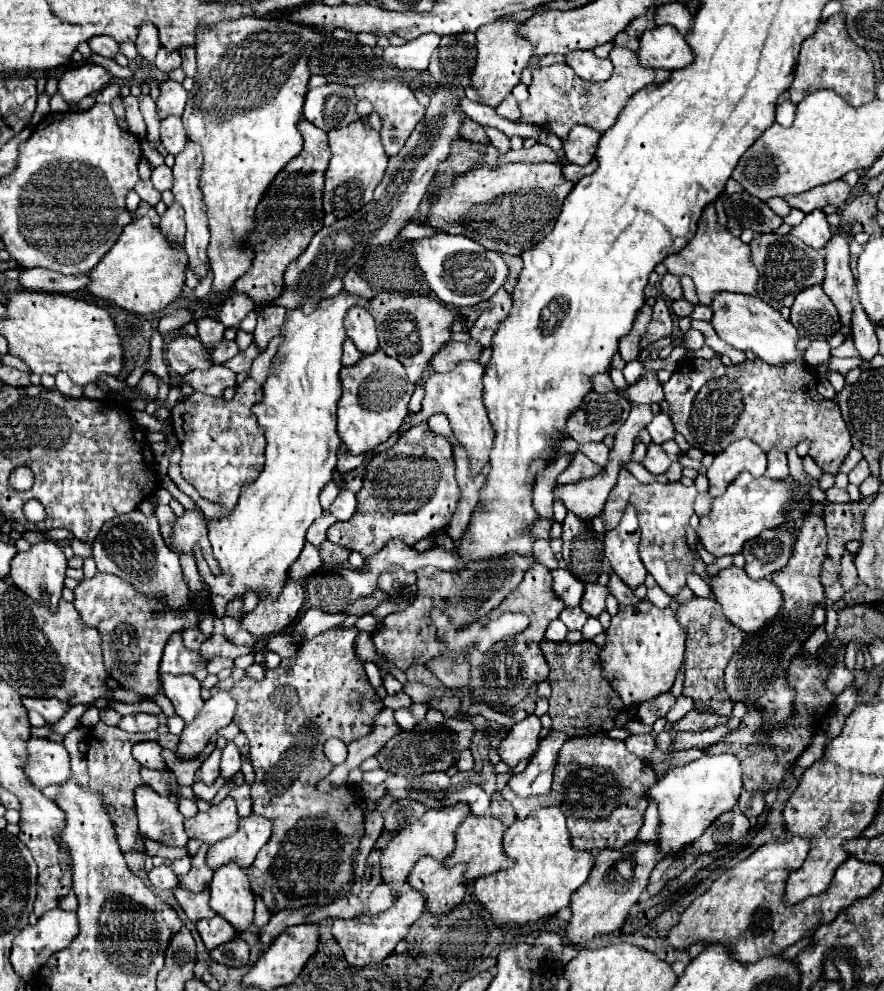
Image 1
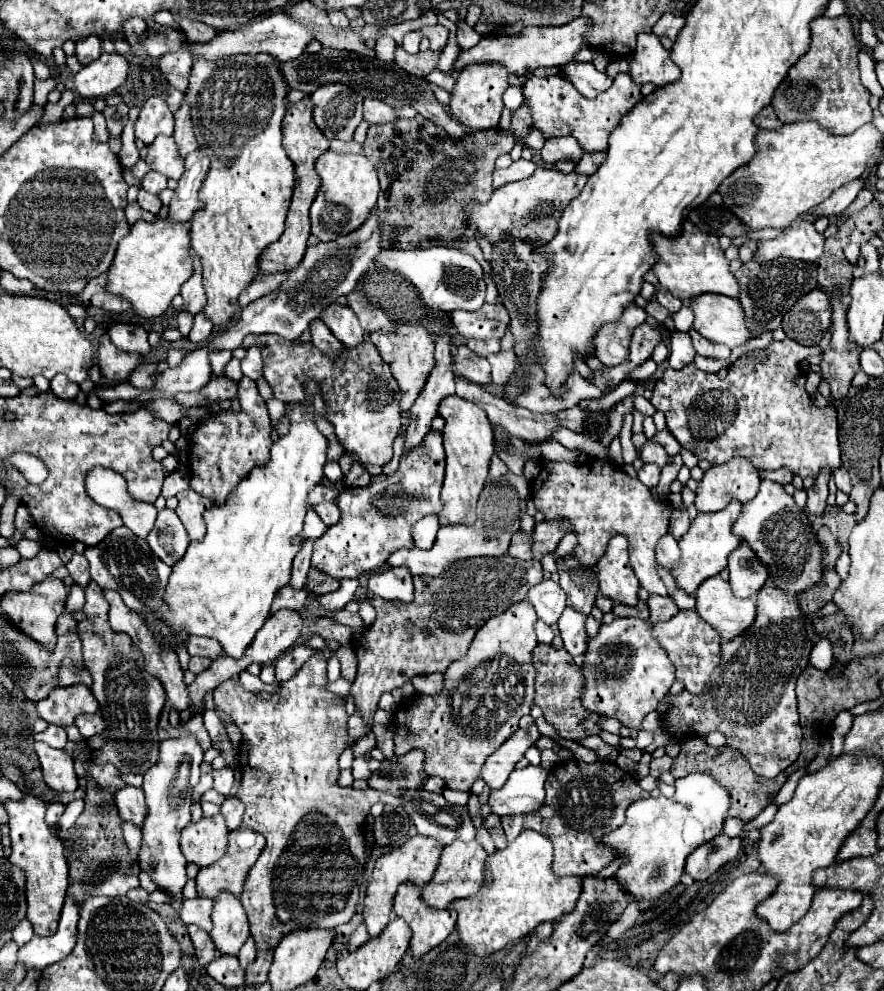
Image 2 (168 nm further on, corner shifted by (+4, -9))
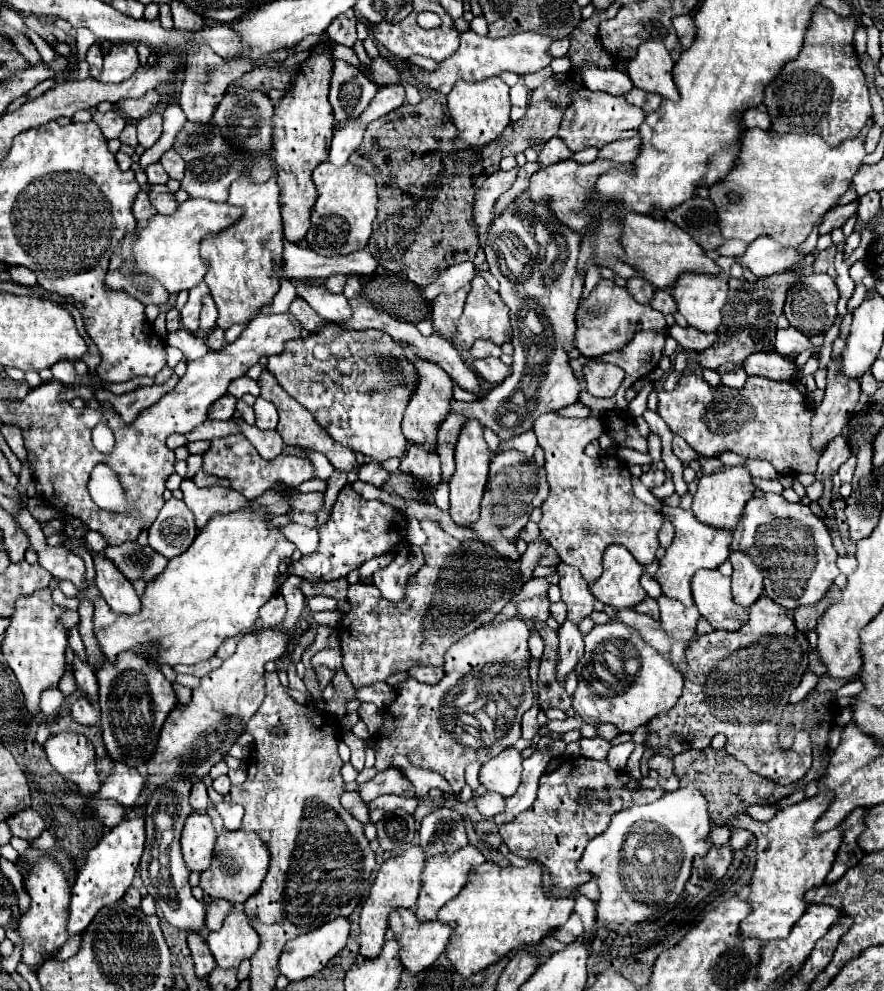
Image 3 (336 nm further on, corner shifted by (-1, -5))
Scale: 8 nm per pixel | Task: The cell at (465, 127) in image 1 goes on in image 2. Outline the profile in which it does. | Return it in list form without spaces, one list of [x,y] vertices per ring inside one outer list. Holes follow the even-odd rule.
[[[323,49],[323,51],[313,53],[313,55],[303,53],[301,57],[297,57],[293,61],[287,61],[281,69],[283,69],[285,81],[289,83],[291,89],[313,93],[321,85],[341,81],[343,85],[349,85],[351,89],[357,89],[357,93],[361,93],[363,97],[379,97],[381,101],[385,101],[391,107],[413,107],[417,113],[421,113],[423,117],[433,121],[437,127],[445,129],[449,133],[449,137],[453,137],[453,139],[461,139],[461,137],[467,135],[465,129],[461,127],[461,123],[455,117],[451,117],[447,113],[447,109],[435,99],[435,95],[429,87],[429,81],[421,79],[421,77],[413,77],[397,65],[387,65],[387,63],[377,61],[377,59],[369,59],[361,53]]]

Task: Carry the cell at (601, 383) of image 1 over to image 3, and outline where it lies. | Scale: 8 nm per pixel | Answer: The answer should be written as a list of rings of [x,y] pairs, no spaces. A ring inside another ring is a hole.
[[[522,193],[516,201],[512,201],[494,221],[492,221],[492,225],[490,225],[490,229],[488,229],[488,237],[486,237],[486,243],[484,243],[484,253],[486,253],[486,263],[490,265],[490,273],[498,279],[498,283],[500,283],[500,289],[498,289],[498,295],[500,295],[500,299],[504,301],[504,305],[510,309],[510,319],[512,319],[512,345],[514,345],[514,365],[512,365],[512,375],[504,381],[504,383],[500,383],[500,385],[496,385],[488,395],[484,395],[482,399],[478,399],[478,401],[474,401],[474,403],[462,403],[462,401],[454,401],[454,405],[452,405],[452,411],[454,413],[464,413],[464,415],[468,415],[468,417],[474,417],[476,421],[480,421],[480,425],[484,427],[484,429],[492,429],[496,435],[498,435],[498,439],[500,441],[508,441],[508,439],[512,439],[512,437],[516,437],[516,435],[522,435],[522,433],[526,433],[526,431],[530,431],[532,429],[532,423],[534,423],[534,419],[538,417],[538,415],[542,415],[542,413],[548,413],[548,411],[558,411],[558,409],[562,409],[562,407],[566,407],[566,405],[572,405],[572,403],[576,403],[578,401],[578,393],[580,393],[580,385],[578,385],[578,381],[576,381],[576,377],[574,377],[574,373],[572,373],[572,367],[568,365],[568,351],[572,349],[572,339],[574,339],[574,333],[576,333],[576,325],[574,325],[574,311],[576,311],[576,307],[578,307],[578,301],[580,301],[580,295],[582,295],[582,289],[584,289],[584,275],[578,271],[578,267],[576,267],[576,263],[578,263],[578,253],[580,253],[580,241],[582,241],[582,235],[580,233],[576,233],[576,231],[572,231],[572,229],[566,229],[566,225],[562,225],[556,217],[554,217],[554,213],[550,213],[550,201],[546,201],[546,197],[542,199],[542,201],[538,201],[536,205],[534,205],[534,213],[528,213],[528,215],[534,215],[534,217],[538,217],[538,219],[544,219],[546,221],[546,225],[548,225],[548,229],[552,231],[552,243],[550,245],[546,245],[546,247],[542,247],[542,245],[538,245],[536,241],[534,241],[534,231],[532,231],[532,225],[526,221],[526,219],[522,219],[522,213],[524,211],[520,211],[520,209],[514,209],[514,207],[518,207],[518,205],[532,205],[532,201],[530,201],[530,197],[526,195],[526,193]],[[532,375],[540,375],[540,385],[538,385],[538,391],[536,391],[536,405],[534,405],[534,411],[532,411],[532,397],[528,397],[528,385],[530,385],[530,381],[532,381]]]

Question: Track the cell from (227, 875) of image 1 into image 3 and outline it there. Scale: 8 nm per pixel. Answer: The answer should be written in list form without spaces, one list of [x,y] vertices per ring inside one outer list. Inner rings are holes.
[[[236,907],[224,919],[222,929],[206,937],[206,943],[218,967],[230,969],[230,967],[238,967],[244,959],[250,959],[258,951],[260,937],[250,927],[246,913]]]

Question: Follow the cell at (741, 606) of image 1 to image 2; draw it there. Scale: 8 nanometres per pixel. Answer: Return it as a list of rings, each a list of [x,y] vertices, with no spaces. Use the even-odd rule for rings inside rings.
[[[717,577],[705,579],[697,593],[697,607],[695,611],[723,637],[735,639],[739,637],[749,625],[753,625],[757,615],[755,599],[739,599],[733,597],[729,581]]]

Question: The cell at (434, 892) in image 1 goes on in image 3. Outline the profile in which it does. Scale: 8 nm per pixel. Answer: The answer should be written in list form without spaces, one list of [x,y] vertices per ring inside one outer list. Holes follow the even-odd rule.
[[[410,909],[392,911],[390,917],[388,917],[388,929],[392,931],[394,939],[396,939],[398,945],[400,945],[398,957],[400,957],[402,967],[404,967],[410,975],[418,975],[418,973],[430,969],[430,967],[436,963],[436,959],[444,953],[444,949],[446,949],[446,945],[448,945],[448,939],[450,939],[450,933],[452,933],[452,927],[450,927],[450,925],[444,925],[444,923],[440,923],[440,921],[420,923]]]

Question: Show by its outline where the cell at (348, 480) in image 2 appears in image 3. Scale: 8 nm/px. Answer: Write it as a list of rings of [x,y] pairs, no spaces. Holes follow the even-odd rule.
[[[376,461],[362,465],[360,471],[358,471],[358,475],[360,475],[360,481],[372,483],[376,487],[382,487],[384,481],[388,481],[388,477],[390,477],[390,473],[380,463],[376,463]]]

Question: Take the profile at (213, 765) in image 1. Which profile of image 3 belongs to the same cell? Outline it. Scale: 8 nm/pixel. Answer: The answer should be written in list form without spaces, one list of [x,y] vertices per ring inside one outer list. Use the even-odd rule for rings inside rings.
[[[202,781],[194,783],[192,785],[192,791],[190,791],[190,805],[194,811],[202,811],[210,805],[210,799],[208,799],[208,793],[206,793],[206,785]]]

